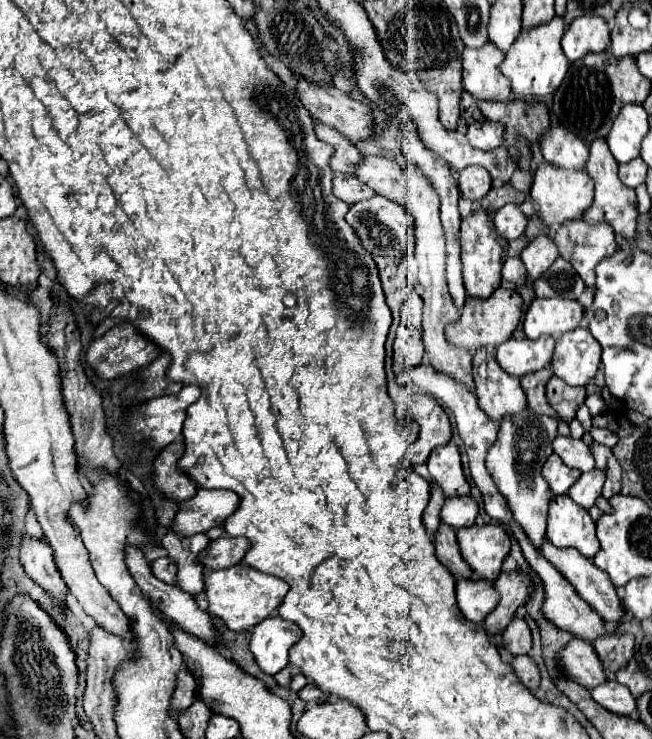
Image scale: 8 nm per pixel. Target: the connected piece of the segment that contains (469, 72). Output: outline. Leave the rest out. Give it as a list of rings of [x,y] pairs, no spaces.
[[[488,41],[482,49],[464,47],[462,51],[462,83],[464,89],[474,99],[496,99],[506,101],[512,97],[510,81],[500,71],[500,63],[504,61],[504,53]]]

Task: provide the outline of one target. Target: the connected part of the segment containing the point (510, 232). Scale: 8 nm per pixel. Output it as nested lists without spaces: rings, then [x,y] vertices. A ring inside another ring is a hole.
[[[514,203],[504,205],[504,207],[498,209],[496,215],[494,215],[496,231],[498,231],[498,235],[502,235],[506,241],[518,239],[518,237],[524,233],[526,223],[528,223],[528,217],[526,217],[526,215],[520,211],[520,207],[514,205]]]

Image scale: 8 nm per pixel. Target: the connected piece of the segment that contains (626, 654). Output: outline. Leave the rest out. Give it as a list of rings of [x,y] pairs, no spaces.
[[[606,633],[606,637],[598,637],[598,641],[592,643],[596,653],[600,655],[604,669],[616,673],[622,665],[626,665],[634,655],[634,635],[618,635],[618,633]]]

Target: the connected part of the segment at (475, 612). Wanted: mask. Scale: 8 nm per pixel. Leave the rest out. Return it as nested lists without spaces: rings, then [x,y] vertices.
[[[460,579],[456,583],[456,599],[462,615],[472,623],[480,623],[494,609],[494,605],[498,605],[498,591],[484,579]]]

